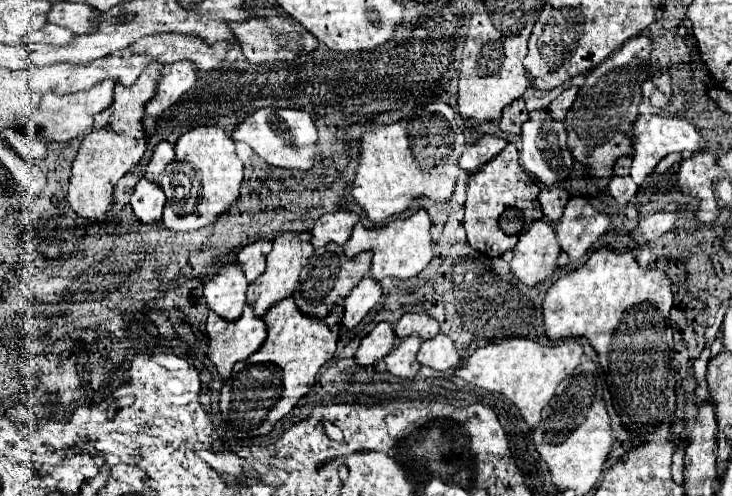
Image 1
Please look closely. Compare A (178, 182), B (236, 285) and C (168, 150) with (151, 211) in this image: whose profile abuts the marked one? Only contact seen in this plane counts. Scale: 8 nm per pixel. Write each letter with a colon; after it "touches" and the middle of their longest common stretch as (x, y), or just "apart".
A: touches (165, 199)
B: apart
C: touches (150, 179)

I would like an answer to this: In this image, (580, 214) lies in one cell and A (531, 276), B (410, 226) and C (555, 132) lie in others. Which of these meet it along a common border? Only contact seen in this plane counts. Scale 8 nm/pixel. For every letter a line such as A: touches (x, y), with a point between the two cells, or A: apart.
A: touches (557, 239)
B: apart
C: apart

